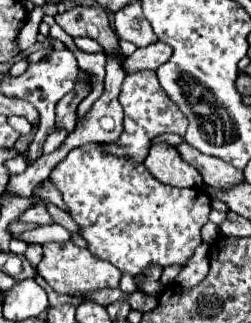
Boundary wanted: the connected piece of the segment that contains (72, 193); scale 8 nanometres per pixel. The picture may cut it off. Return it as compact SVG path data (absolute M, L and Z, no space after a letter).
M98 143L72 149L70 155L56 165L50 179L64 195L70 215L80 225L80 235L88 241L92 255L110 261L120 271L134 277L150 265L184 265L192 257L194 249L202 243L200 227L208 221L210 213L210 197L204 191L162 185L150 175L150 171L144 169L144 165L136 165L124 157L106 155Z

